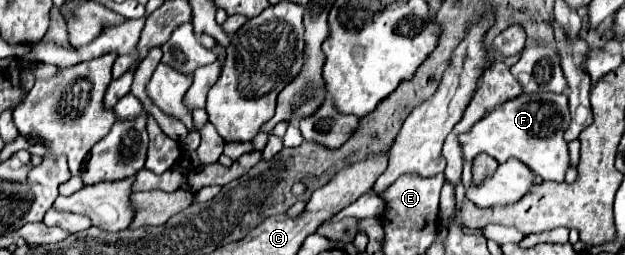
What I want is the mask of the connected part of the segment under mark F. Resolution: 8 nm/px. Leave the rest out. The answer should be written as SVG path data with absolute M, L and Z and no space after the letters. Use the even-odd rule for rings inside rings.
M522 93L516 99L504 101L486 117L482 117L470 131L458 135L462 147L462 183L464 187L472 184L472 161L476 155L486 153L498 163L514 157L524 163L534 175L540 175L544 181L564 181L564 173L570 167L568 143L564 141L564 131L570 125L568 97L556 93ZM562 131L562 135L560 135Z

